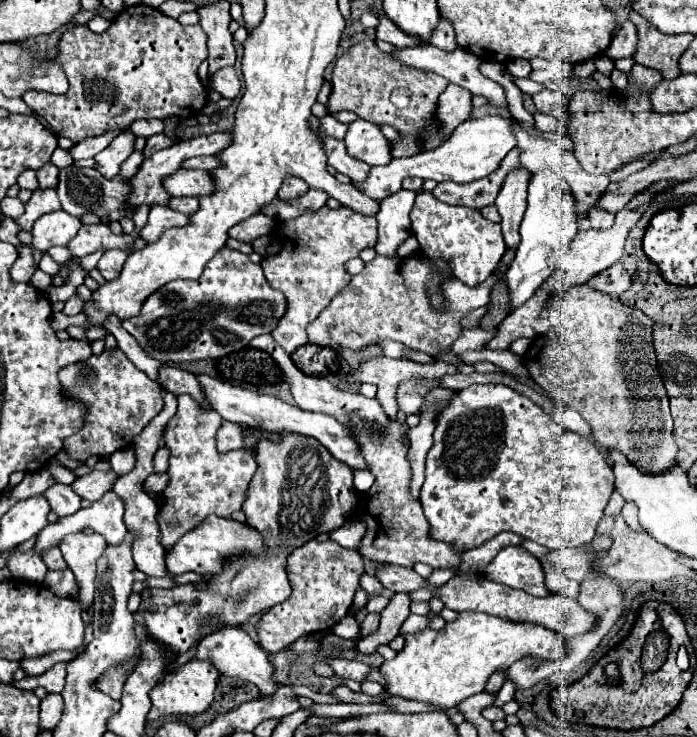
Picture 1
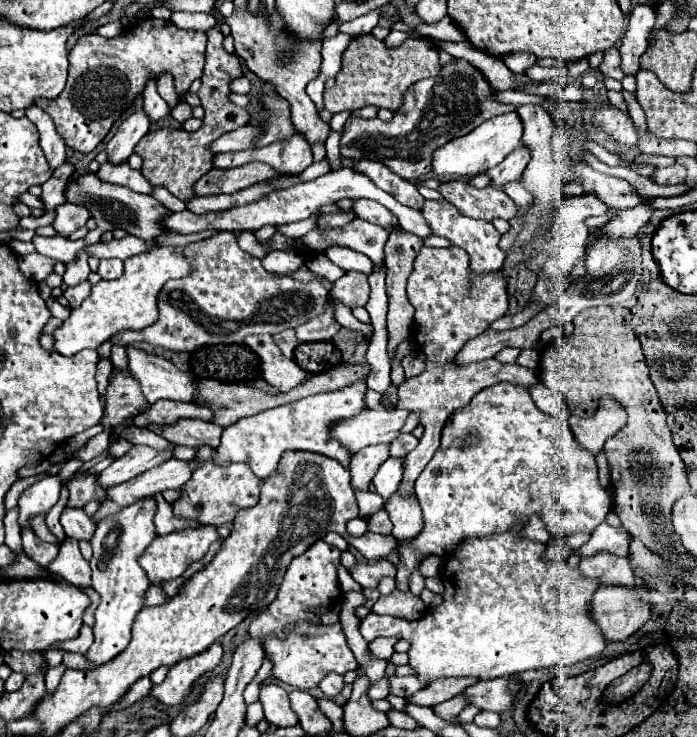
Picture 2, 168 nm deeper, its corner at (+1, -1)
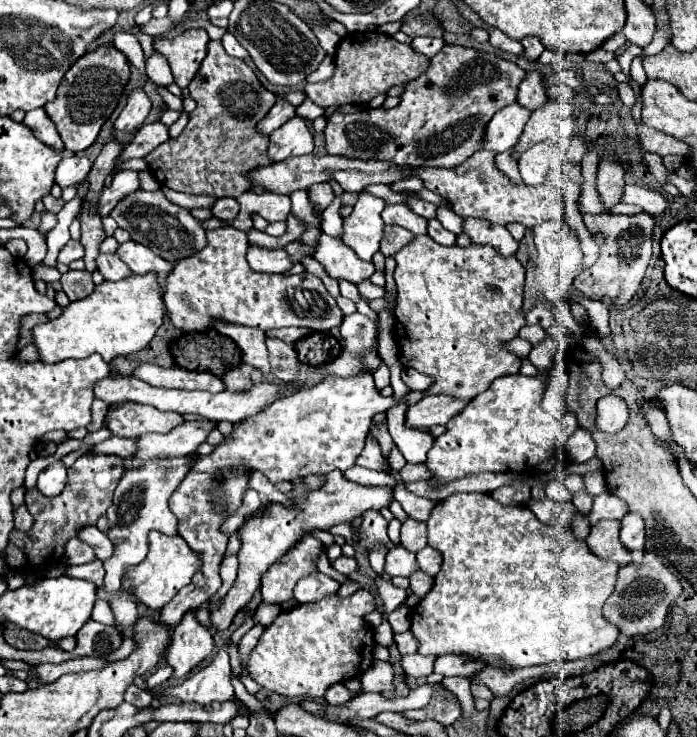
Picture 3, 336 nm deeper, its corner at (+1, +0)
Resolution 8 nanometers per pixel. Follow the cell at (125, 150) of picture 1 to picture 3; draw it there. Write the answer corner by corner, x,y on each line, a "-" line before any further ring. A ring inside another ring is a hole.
142,88
132,90
124,110
120,112
118,120
114,122
114,130
118,130
118,132
136,132
146,122
150,110
152,110
152,104
150,104
150,98
146,96
146,92

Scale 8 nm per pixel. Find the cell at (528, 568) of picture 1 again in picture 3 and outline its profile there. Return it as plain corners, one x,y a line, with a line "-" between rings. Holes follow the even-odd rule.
474,492
474,494
454,494
448,500
440,502
440,506
436,506
432,510
430,520
426,522
426,526
428,526
428,546
436,548
442,554
442,568
434,576
432,590
412,610
412,634
420,642
420,648
418,648
420,654
442,656
442,654
448,654
448,652
454,652
454,654
468,652
468,654
482,654
482,656
500,656
502,662
506,662
506,664
510,664
514,668
524,668
524,666
558,662
558,660
564,660
564,662
568,662
568,660
580,660
580,658
594,656
594,654
598,654
598,652
614,646
620,630
616,626
612,626
602,616
602,606
604,606
606,598
612,594
612,590
614,590
620,566
616,562
612,562
612,560
594,556
590,552
590,548
586,546
586,542
574,536
572,528
542,524
534,516
534,512
528,510
526,506
504,506
504,504
496,502
492,496
478,494
478,492

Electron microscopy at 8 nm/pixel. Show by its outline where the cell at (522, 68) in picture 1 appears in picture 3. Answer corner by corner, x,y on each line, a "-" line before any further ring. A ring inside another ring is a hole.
526,36
524,40
522,40
522,44
524,44
524,56
526,58
530,58
530,60
538,60
538,56
544,52
544,46
542,46
542,42
538,40
538,38
534,38
534,36

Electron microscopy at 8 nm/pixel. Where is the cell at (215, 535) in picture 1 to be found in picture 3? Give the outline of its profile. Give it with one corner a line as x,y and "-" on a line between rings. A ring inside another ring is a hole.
150,532
150,552
148,556
128,568
128,572
124,574
124,582
122,582
122,590
136,596
140,604
152,608
152,610
160,610
166,602
170,602
180,588
184,588
186,584
190,584
194,572
202,566
202,562
198,560
198,556
194,552
190,552
188,544
182,540
182,536
162,536
160,532

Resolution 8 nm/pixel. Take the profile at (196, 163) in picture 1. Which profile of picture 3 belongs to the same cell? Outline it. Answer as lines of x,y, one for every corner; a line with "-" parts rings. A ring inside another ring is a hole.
294,116
286,124
282,124
272,136
268,144
268,156
274,162
282,162
292,156
312,154
314,140
308,130
308,124
304,118

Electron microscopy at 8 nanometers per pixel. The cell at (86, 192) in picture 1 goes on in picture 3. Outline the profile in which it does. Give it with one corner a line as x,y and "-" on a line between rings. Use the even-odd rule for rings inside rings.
138,190
134,192
134,196
126,196
126,200
122,200
118,208
114,208
112,218
118,222
120,228
132,234
134,242
146,244
148,248
152,248
152,252
158,252
158,256
168,262
178,262
188,256
194,256
206,246
206,230
202,228
202,222
196,220
188,208
172,204
162,194
162,190

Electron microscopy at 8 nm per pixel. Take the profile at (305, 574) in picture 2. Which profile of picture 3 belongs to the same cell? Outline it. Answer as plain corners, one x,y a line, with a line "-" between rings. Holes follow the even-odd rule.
306,534
294,544
278,562
274,562
262,574
262,598
266,602
292,600
292,590
304,574
316,572
314,560
322,552
324,544
314,536

